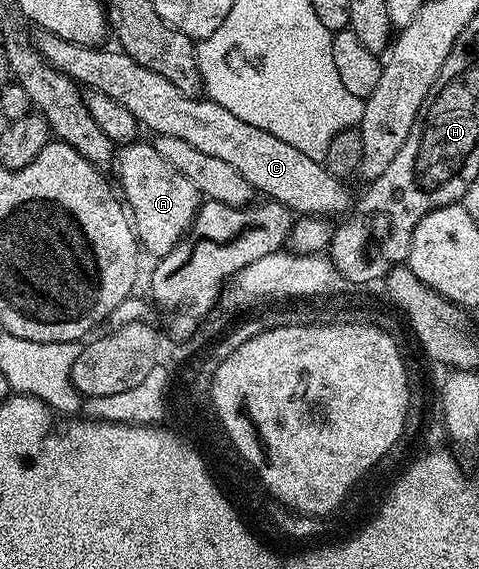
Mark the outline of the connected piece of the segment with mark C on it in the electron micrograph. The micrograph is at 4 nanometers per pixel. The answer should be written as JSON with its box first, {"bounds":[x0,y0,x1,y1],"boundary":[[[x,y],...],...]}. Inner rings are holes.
{"bounds":[35,31,351,218],"boundary":[[[38,31],[36,35],[35,47],[51,67],[58,68],[64,76],[70,76],[82,89],[107,94],[107,98],[119,102],[119,106],[126,110],[131,110],[142,129],[150,128],[150,133],[159,136],[180,138],[182,142],[195,146],[195,150],[207,154],[210,158],[219,158],[222,162],[227,162],[227,166],[235,166],[235,170],[239,170],[241,177],[253,187],[254,193],[261,195],[262,192],[262,197],[274,200],[276,204],[282,204],[290,212],[301,216],[333,218],[336,212],[345,214],[350,211],[351,196],[349,200],[346,185],[335,179],[322,161],[307,158],[303,150],[295,150],[295,146],[283,142],[283,138],[275,138],[275,134],[259,130],[259,126],[251,126],[251,122],[243,122],[243,118],[235,118],[231,110],[223,110],[223,106],[219,106],[214,100],[188,96],[175,90],[175,86],[171,86],[167,78],[155,74],[155,70],[147,70],[147,66],[139,66],[139,62],[135,62],[135,58],[131,58],[126,52],[108,52],[105,46],[79,46],[75,42],[67,42],[67,38],[59,38],[59,34],[50,32]]]}

